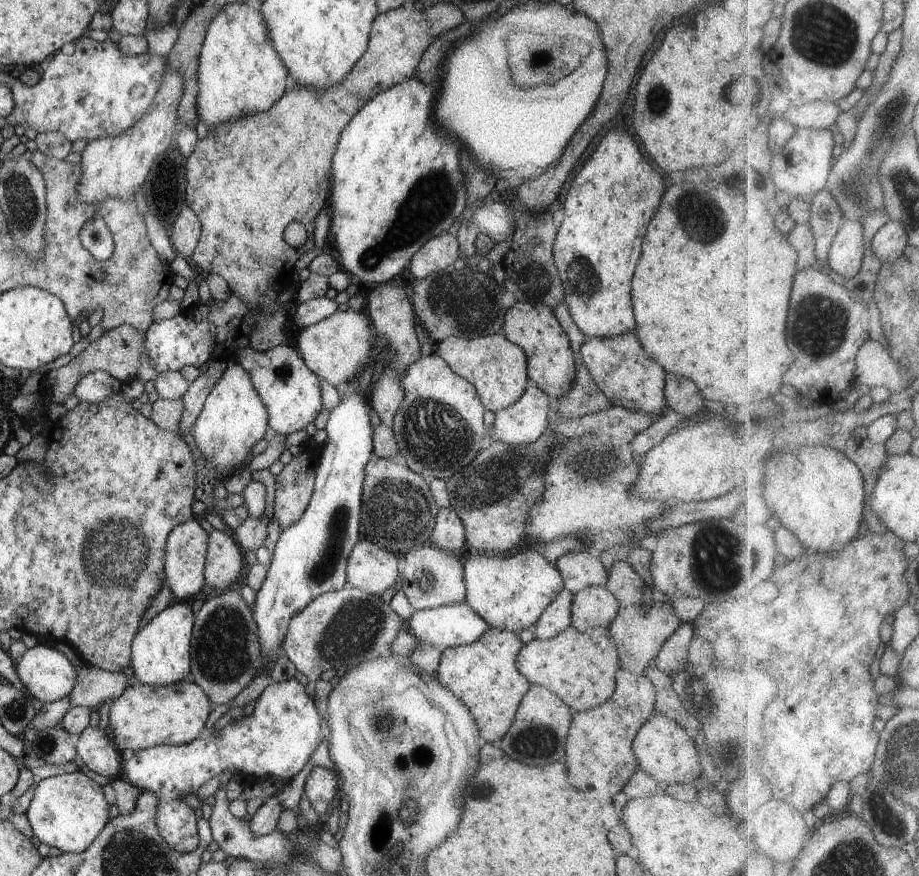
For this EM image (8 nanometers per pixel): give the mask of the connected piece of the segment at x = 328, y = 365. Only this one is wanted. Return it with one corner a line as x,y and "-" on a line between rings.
349,308
346,311
338,310
315,325
301,329
296,338
296,350
319,379
338,386
341,382
349,382
355,377
361,379
361,372
370,364
370,360
374,360
372,355
375,339
376,334
370,320
362,312

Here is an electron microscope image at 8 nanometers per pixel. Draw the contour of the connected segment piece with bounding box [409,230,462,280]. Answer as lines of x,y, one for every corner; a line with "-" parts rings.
446,230
428,239
411,258
409,270
414,278
422,280
430,273
444,270
462,257
460,242

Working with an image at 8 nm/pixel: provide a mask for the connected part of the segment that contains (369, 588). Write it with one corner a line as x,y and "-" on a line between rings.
361,539
347,558
347,586
358,587
371,595
382,593
398,582
398,559
381,546

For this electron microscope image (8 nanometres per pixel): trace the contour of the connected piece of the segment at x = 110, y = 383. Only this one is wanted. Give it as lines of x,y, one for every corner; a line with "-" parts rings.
94,371
83,376
76,385
75,394
85,403
101,403
116,393
121,393
122,383
104,371

